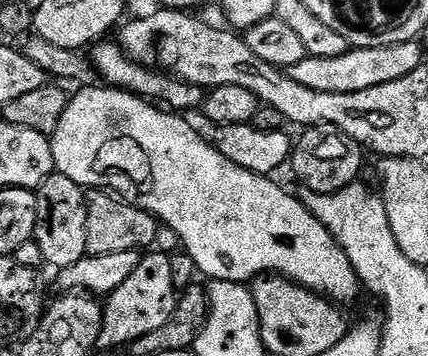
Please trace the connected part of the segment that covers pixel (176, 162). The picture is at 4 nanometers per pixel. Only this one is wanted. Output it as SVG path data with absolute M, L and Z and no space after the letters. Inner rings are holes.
M84 86L79 91L80 93L77 96L73 95L69 99L62 118L58 118L58 126L50 134L56 171L61 172L66 178L70 178L85 190L107 190L119 196L121 200L127 200L130 204L137 204L142 210L146 210L150 215L156 217L161 225L170 228L173 234L178 237L179 242L181 240L184 243L181 244L183 251L188 252L190 258L193 259L196 264L196 271L200 276L208 276L209 281L225 280L235 284L248 284L258 276L275 274L292 281L293 284L300 284L303 288L309 288L312 292L319 292L321 296L327 296L329 300L340 306L350 303L359 292L362 292L360 279L356 277L354 266L350 266L350 258L346 258L342 246L331 236L330 230L302 204L296 194L284 192L282 185L275 184L275 179L259 176L250 170L242 170L242 166L234 166L234 162L230 162L230 158L226 158L216 149L216 145L211 139L203 140L184 121L187 119L183 115L172 110L165 110L163 107L149 102L143 96L136 96L133 92L126 92L123 88L113 88L111 86Z

